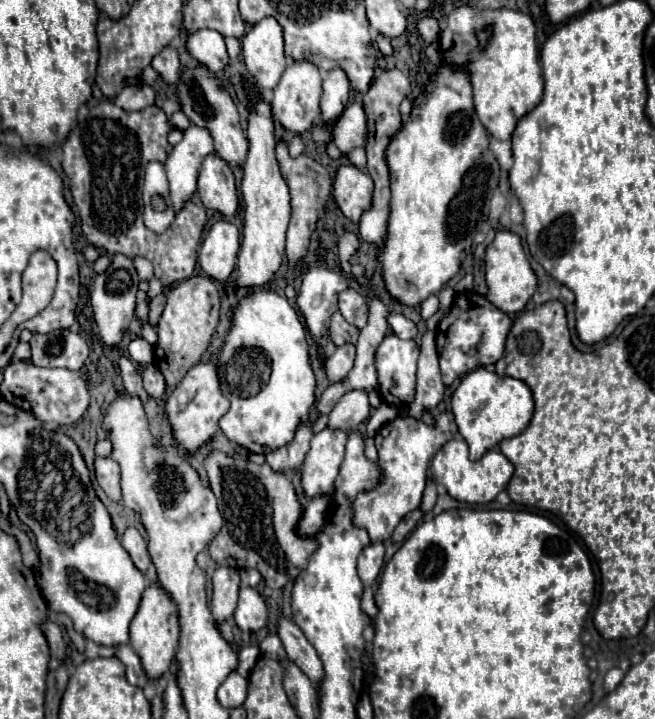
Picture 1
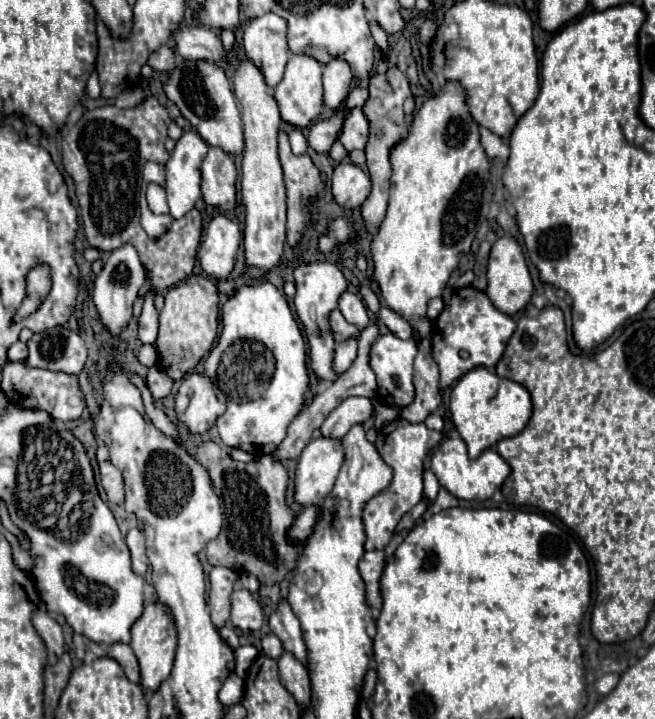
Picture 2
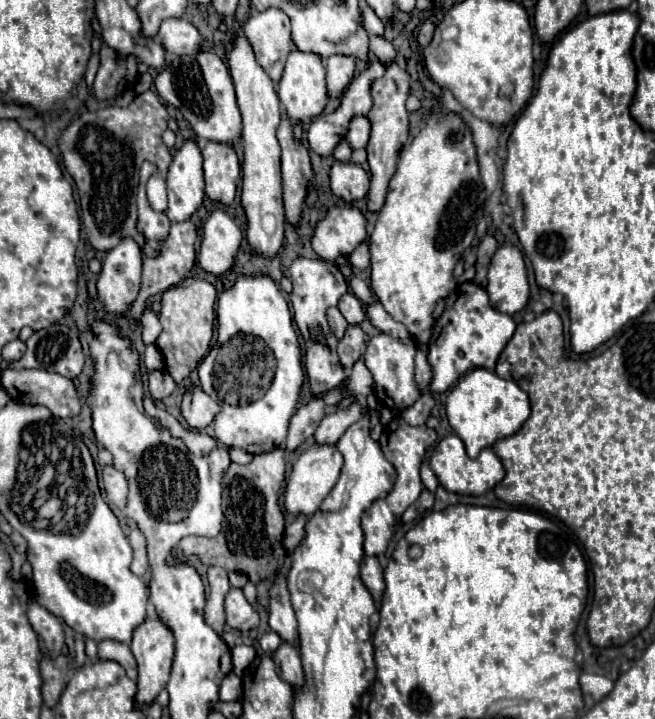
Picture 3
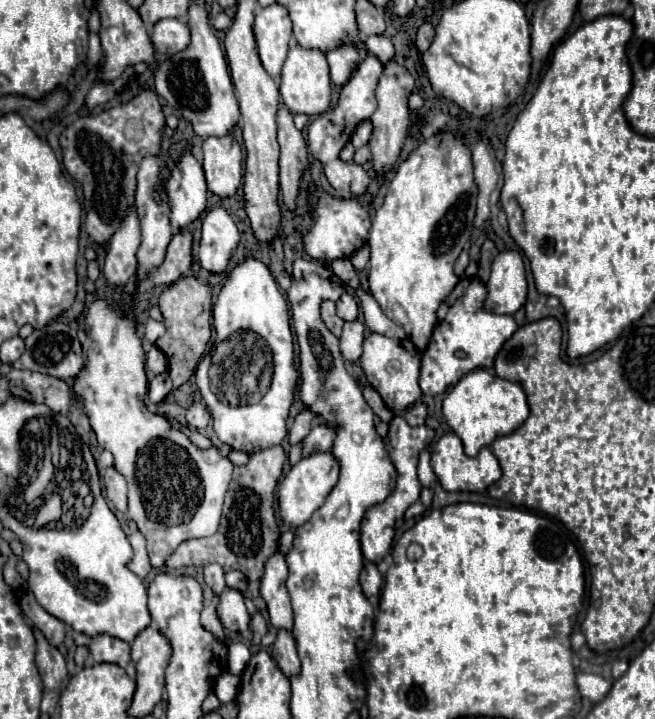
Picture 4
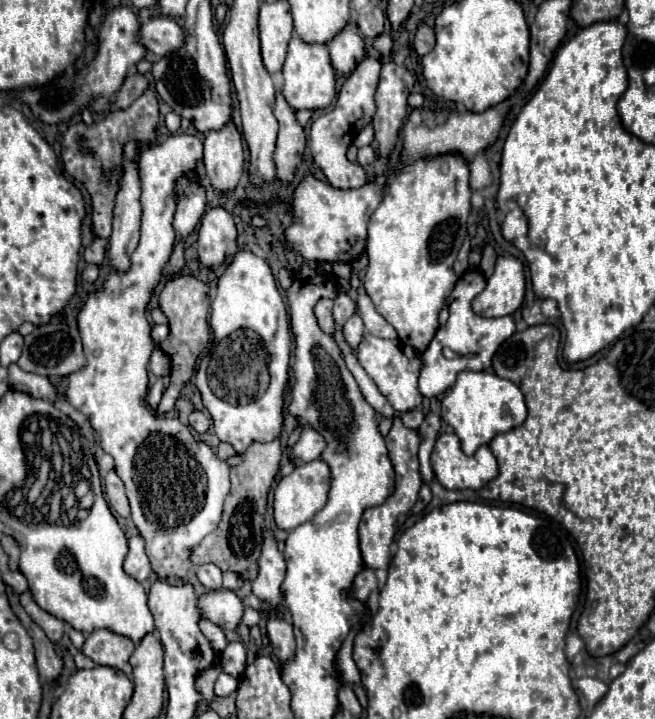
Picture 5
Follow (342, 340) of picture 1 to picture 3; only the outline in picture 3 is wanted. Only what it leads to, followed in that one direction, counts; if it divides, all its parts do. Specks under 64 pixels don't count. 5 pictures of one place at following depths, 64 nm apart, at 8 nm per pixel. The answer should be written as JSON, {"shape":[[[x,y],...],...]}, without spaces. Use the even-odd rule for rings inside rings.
{"shape":[[[330,306],[330,308],[328,308],[326,318],[328,318],[328,324],[330,324],[330,328],[332,328],[334,336],[340,340],[340,338],[344,336],[346,328],[348,328],[348,322],[344,320],[344,316],[338,312],[338,308],[336,308],[336,306]]]}

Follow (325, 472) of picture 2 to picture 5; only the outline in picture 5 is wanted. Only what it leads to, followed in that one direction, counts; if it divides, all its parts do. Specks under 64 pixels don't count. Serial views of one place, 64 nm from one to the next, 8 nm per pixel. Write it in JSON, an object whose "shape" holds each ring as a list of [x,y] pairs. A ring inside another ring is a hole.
{"shape":[[[322,460],[308,462],[304,466],[294,468],[294,472],[286,478],[280,478],[276,490],[274,490],[274,522],[280,530],[292,530],[308,520],[324,508],[328,500],[328,488],[330,488],[330,470]]]}

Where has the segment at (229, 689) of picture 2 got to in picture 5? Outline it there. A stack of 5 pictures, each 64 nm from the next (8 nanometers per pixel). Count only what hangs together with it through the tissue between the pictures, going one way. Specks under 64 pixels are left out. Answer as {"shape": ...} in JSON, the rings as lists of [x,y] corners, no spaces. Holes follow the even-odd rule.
{"shape":[[[222,672],[222,674],[218,676],[218,680],[216,680],[214,694],[216,694],[216,696],[228,696],[228,694],[232,694],[232,692],[236,690],[236,686],[238,686],[238,680],[236,680],[234,676]]]}

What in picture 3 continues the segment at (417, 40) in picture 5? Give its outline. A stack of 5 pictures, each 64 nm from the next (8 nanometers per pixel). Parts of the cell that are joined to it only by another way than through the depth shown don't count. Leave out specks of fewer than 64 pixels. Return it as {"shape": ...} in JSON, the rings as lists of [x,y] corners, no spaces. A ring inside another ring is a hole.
{"shape":[[[428,20],[422,22],[420,24],[420,30],[418,30],[418,44],[420,44],[420,48],[426,48],[430,44],[432,34],[434,34],[434,24],[428,22]]]}

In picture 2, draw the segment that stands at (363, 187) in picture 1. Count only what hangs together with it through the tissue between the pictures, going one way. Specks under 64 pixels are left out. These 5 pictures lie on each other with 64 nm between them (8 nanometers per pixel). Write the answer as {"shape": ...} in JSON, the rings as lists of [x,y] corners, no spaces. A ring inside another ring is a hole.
{"shape":[[[340,162],[332,174],[332,194],[344,208],[358,208],[372,188],[370,176],[352,162]]]}

